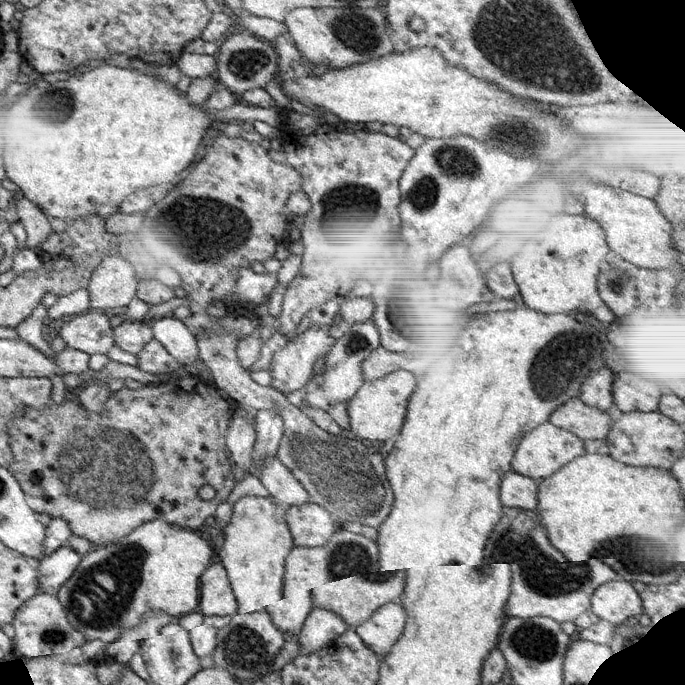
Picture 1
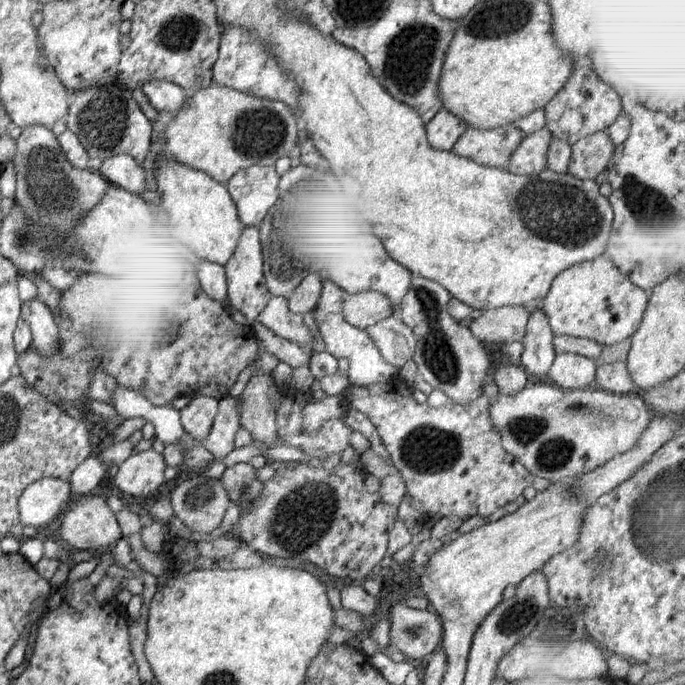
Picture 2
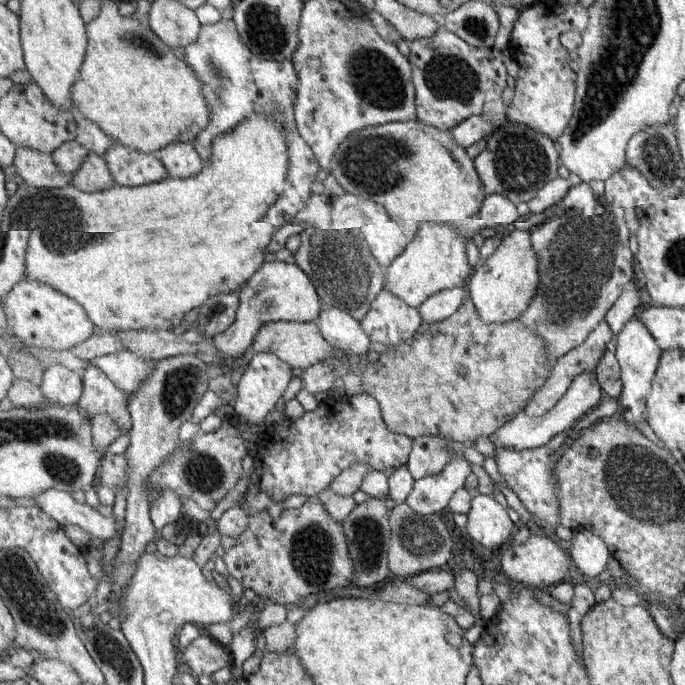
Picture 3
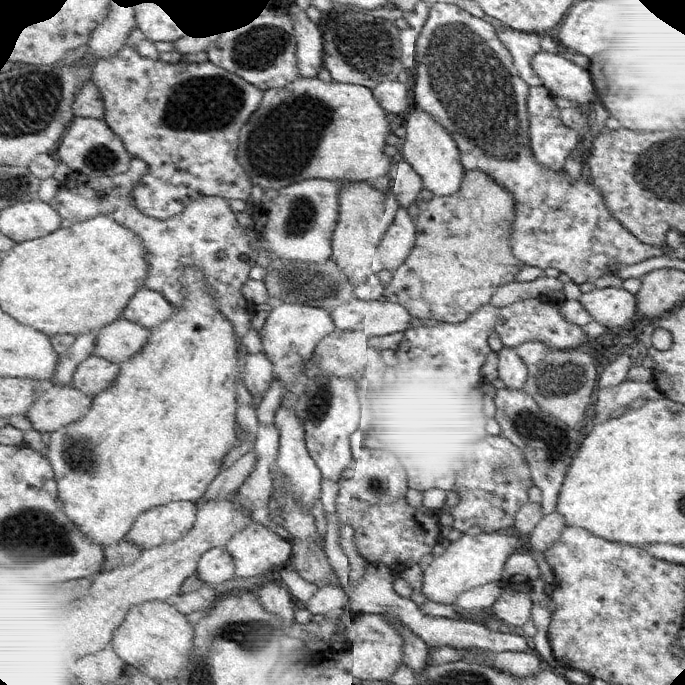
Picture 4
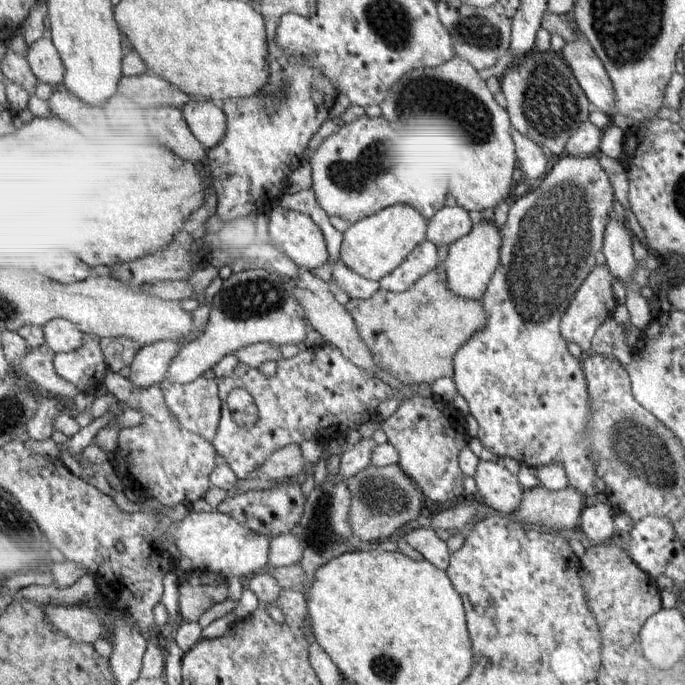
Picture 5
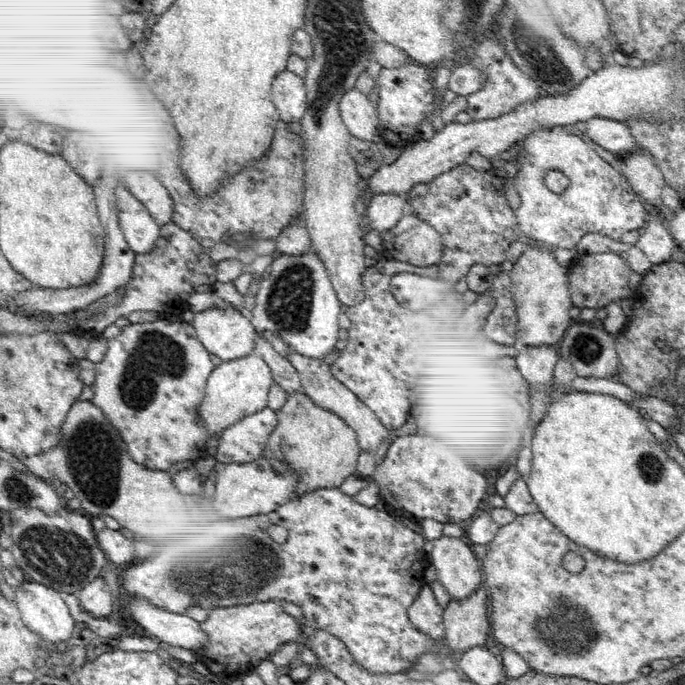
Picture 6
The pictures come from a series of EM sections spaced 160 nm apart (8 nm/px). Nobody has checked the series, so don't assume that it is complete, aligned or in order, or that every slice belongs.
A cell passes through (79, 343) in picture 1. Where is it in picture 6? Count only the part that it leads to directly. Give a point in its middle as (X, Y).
(457, 572)

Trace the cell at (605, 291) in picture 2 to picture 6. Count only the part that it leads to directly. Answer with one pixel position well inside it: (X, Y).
(289, 98)

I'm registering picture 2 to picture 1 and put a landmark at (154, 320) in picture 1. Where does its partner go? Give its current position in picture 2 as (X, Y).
(215, 450)

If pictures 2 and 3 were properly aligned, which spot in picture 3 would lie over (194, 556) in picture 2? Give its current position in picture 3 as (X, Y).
(420, 593)

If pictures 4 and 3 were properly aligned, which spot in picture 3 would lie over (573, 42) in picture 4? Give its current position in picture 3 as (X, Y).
(672, 323)

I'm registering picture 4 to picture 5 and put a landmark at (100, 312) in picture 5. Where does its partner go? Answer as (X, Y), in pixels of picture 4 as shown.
(231, 519)

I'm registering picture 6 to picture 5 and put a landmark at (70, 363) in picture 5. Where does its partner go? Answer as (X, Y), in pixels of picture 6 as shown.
(384, 114)

